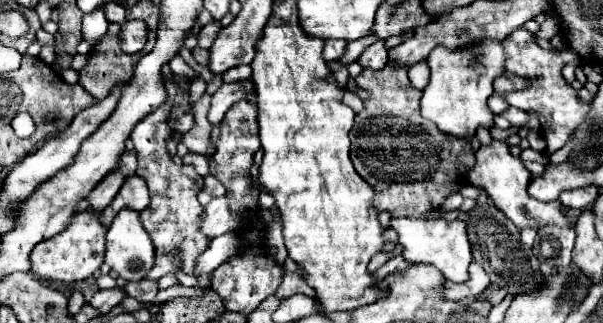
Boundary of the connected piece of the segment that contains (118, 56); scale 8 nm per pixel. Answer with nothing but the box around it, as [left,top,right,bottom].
[78,40,144,100]

